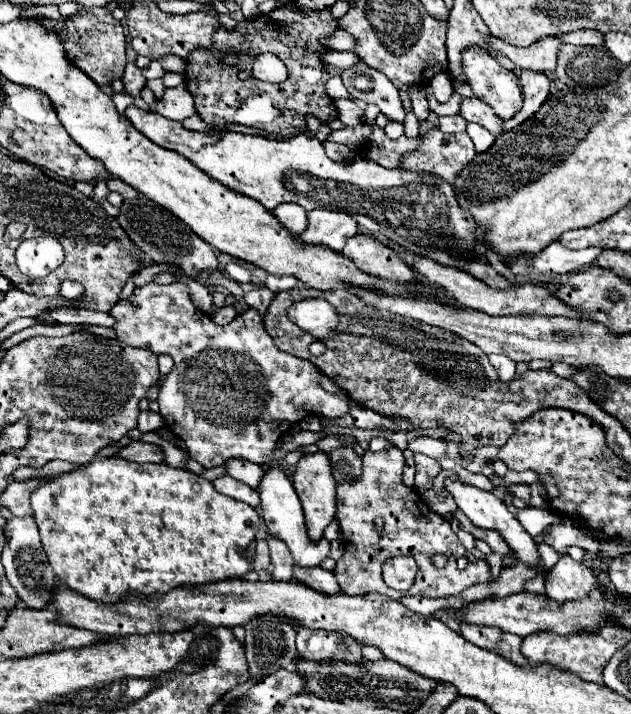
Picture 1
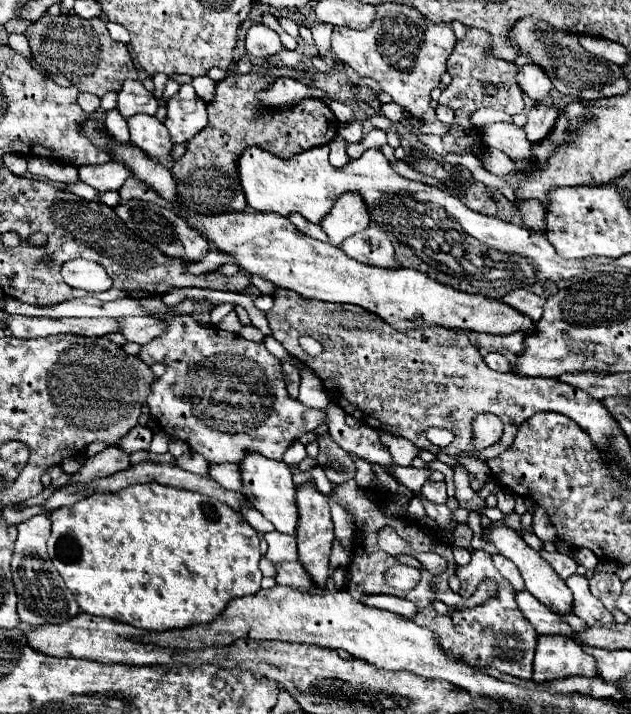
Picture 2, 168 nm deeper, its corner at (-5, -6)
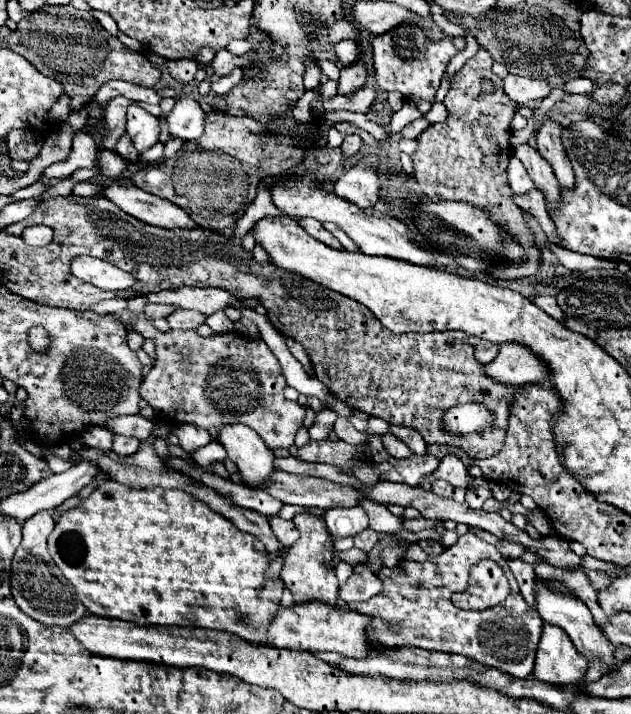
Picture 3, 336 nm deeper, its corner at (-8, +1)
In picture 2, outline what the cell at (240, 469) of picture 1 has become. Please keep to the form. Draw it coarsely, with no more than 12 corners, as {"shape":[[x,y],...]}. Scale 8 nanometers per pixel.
{"shape":[[209,464],[209,476],[229,490],[243,488],[237,464]]}

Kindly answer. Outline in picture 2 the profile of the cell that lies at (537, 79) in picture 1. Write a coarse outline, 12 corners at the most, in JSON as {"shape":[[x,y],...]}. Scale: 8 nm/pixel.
{"shape":[[535,104],[527,112],[523,126],[531,144],[541,142],[553,122],[557,110],[553,106]]}

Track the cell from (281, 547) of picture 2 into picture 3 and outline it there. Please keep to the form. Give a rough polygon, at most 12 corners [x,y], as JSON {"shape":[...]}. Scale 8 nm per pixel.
{"shape":[[272,517],[274,535],[286,549],[298,539],[292,521]]}

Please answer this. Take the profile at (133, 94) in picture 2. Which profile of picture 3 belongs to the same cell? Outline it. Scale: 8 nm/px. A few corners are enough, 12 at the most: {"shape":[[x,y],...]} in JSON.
{"shape":[[114,97],[106,105],[108,143],[114,149],[116,141],[126,131],[126,97]]}

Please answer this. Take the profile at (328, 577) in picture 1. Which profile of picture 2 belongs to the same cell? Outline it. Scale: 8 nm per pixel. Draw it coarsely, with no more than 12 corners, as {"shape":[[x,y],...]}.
{"shape":[[299,562],[277,568],[277,584],[301,592],[321,592]]}

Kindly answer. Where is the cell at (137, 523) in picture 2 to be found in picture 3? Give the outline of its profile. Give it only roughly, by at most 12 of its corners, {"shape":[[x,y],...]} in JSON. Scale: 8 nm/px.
{"shape":[[108,479],[48,551],[88,613],[264,645],[260,539]]}

